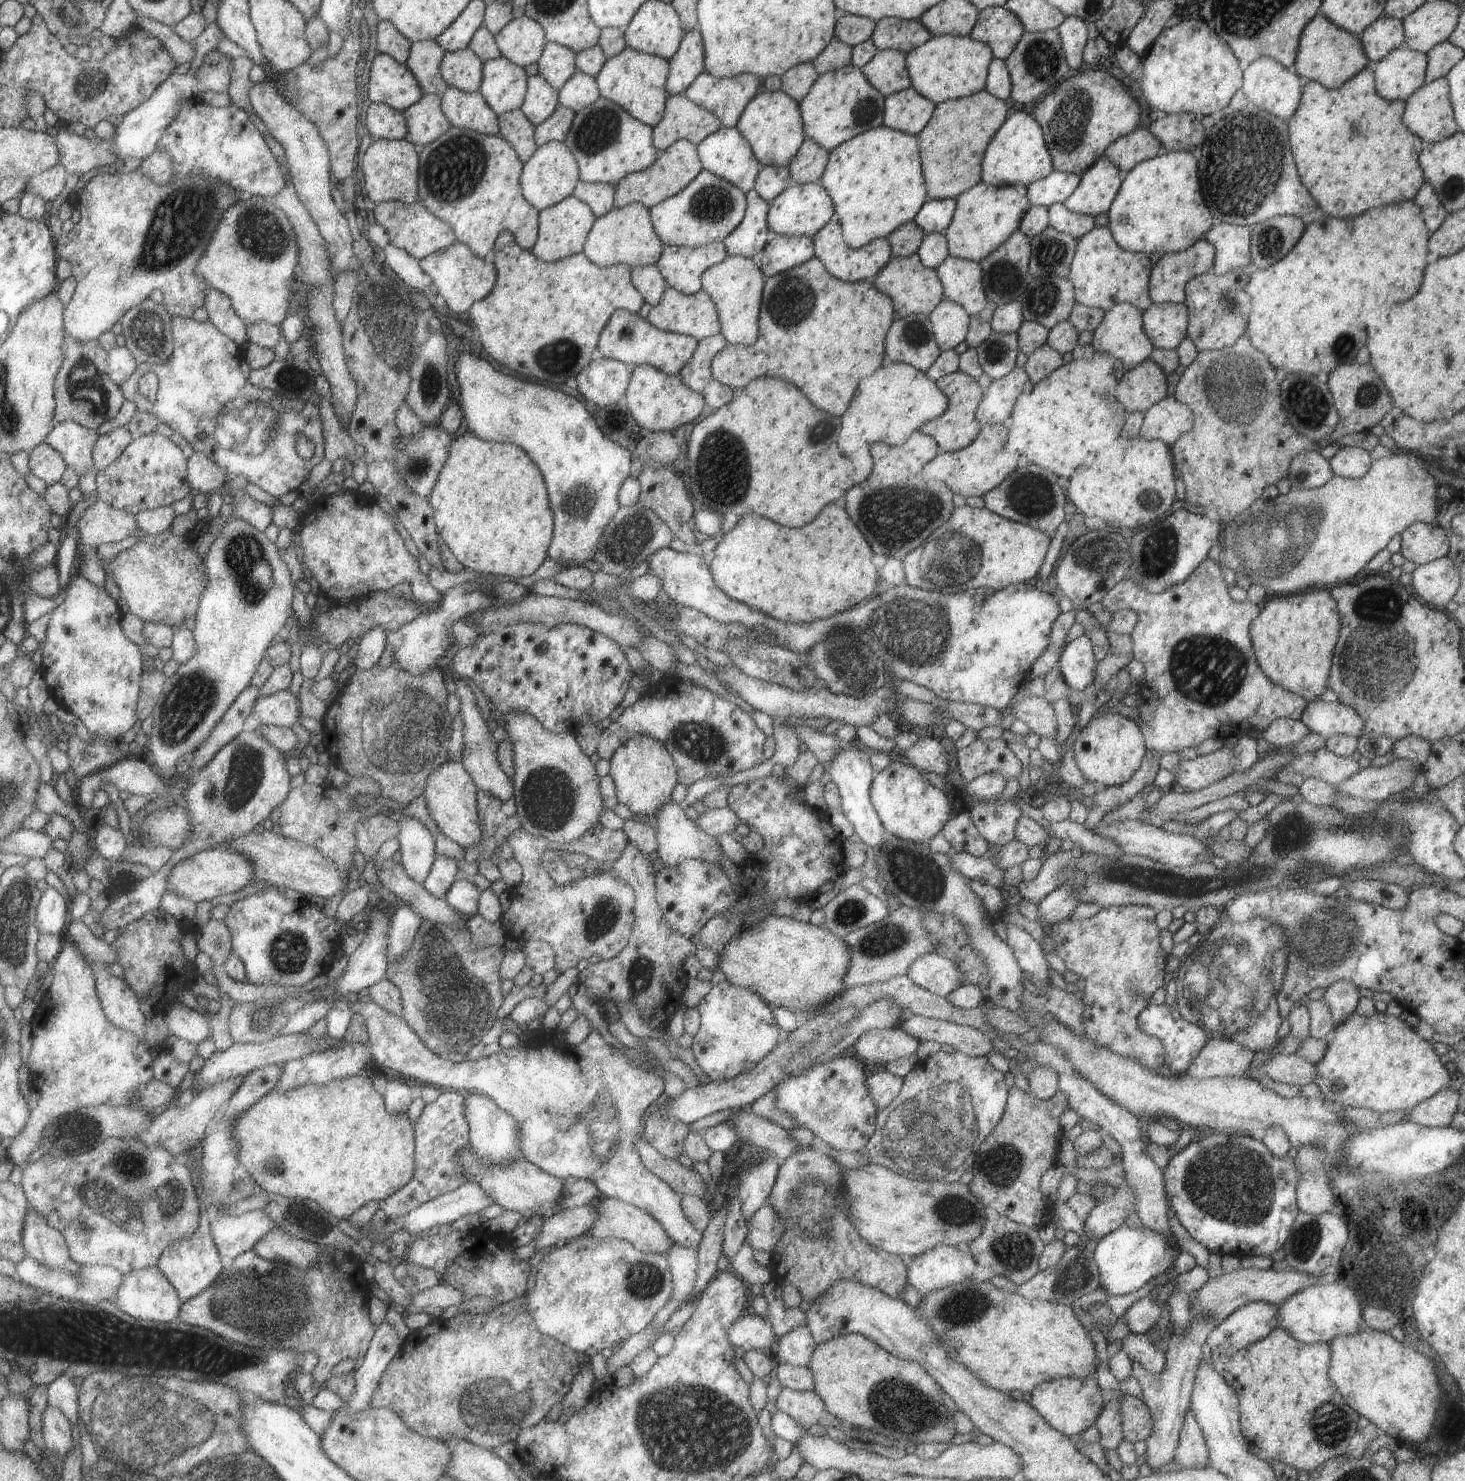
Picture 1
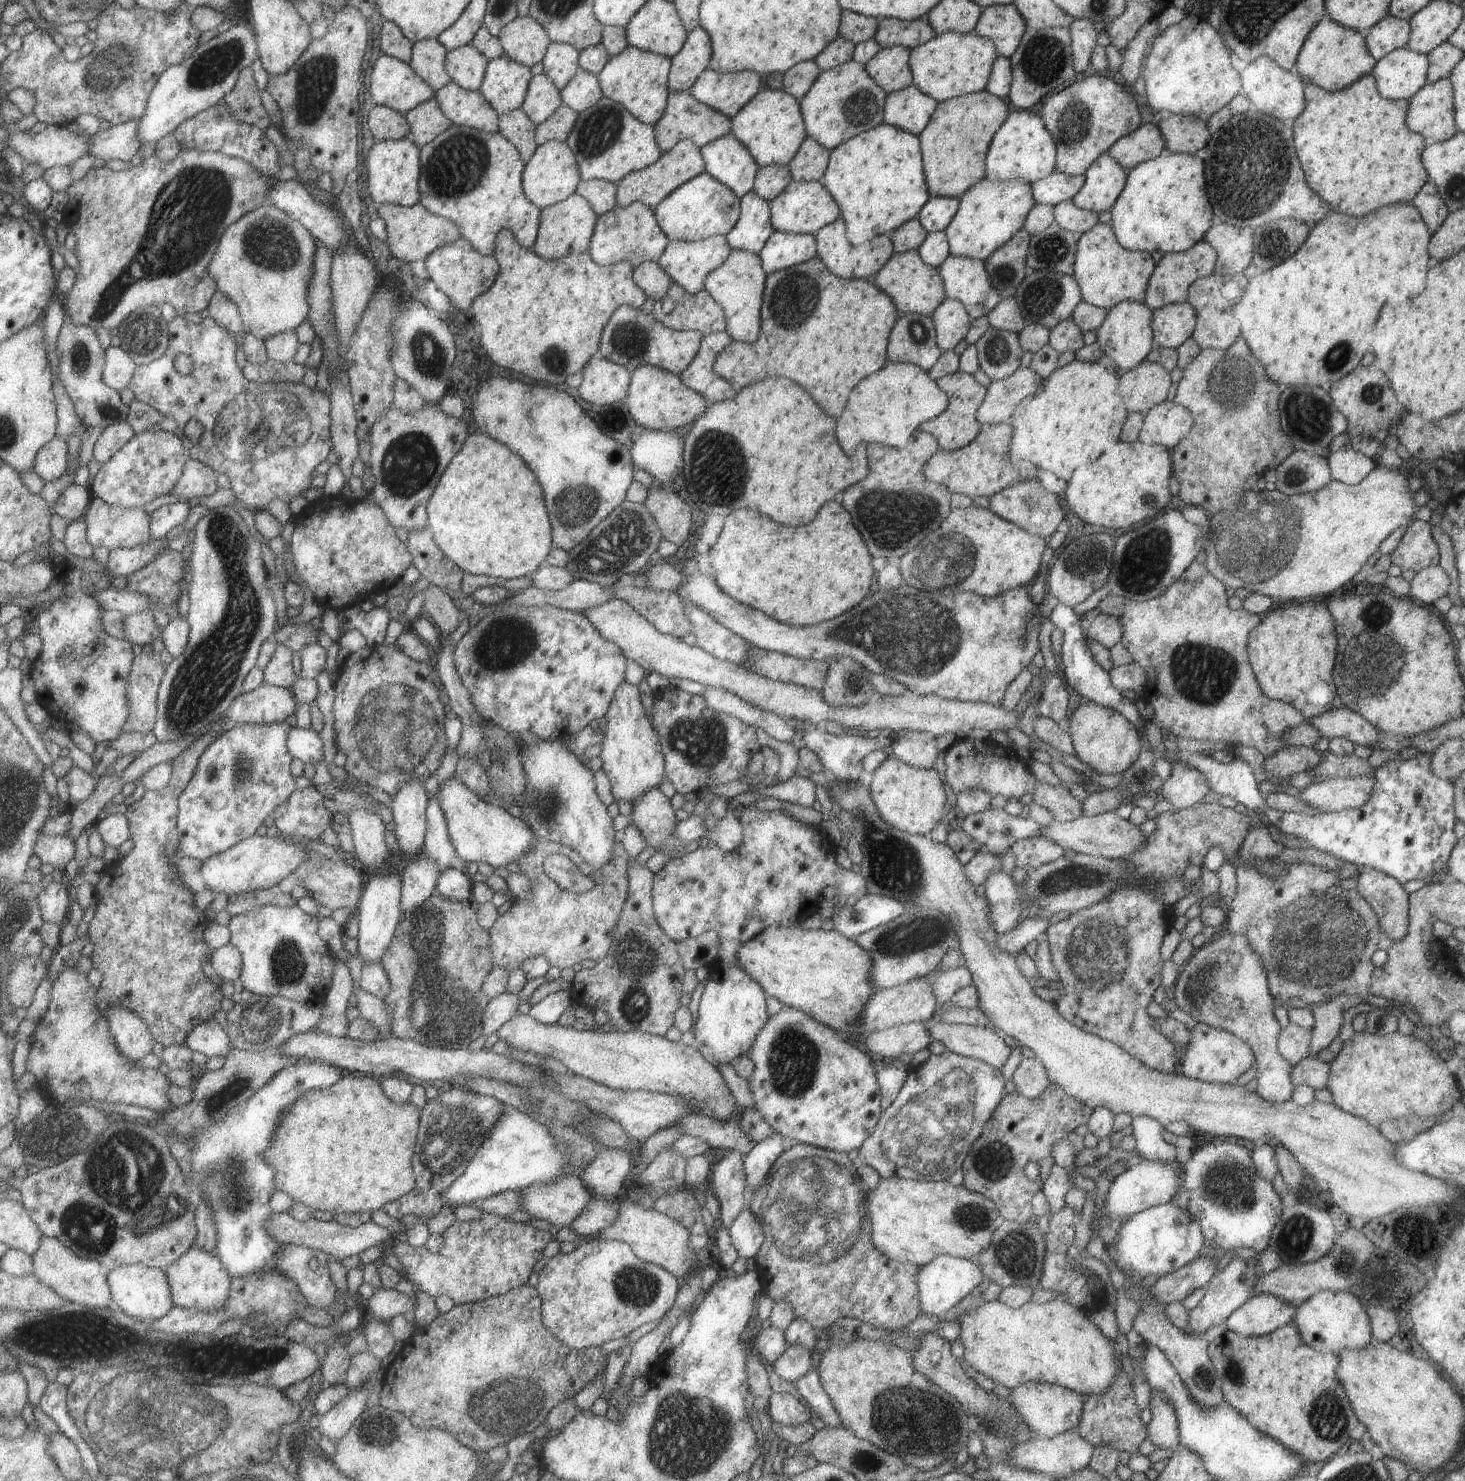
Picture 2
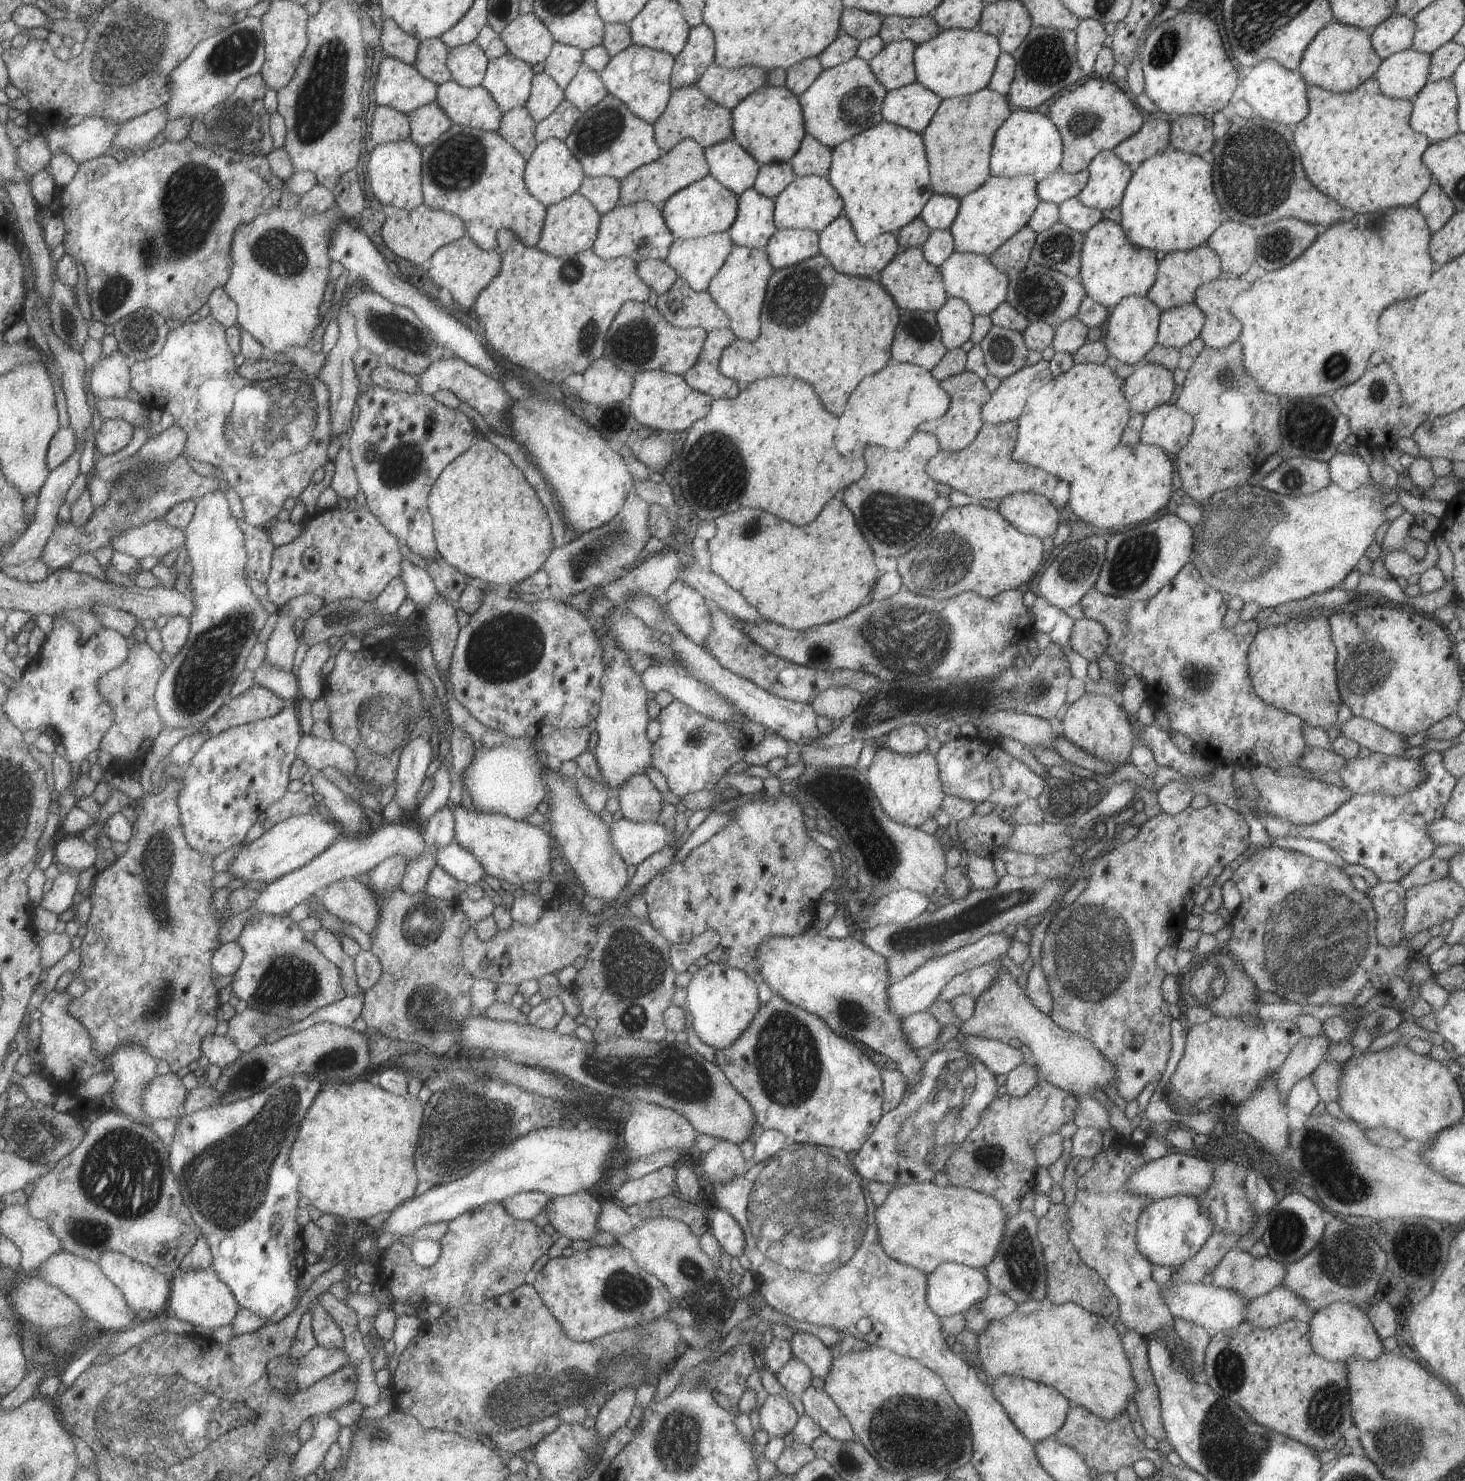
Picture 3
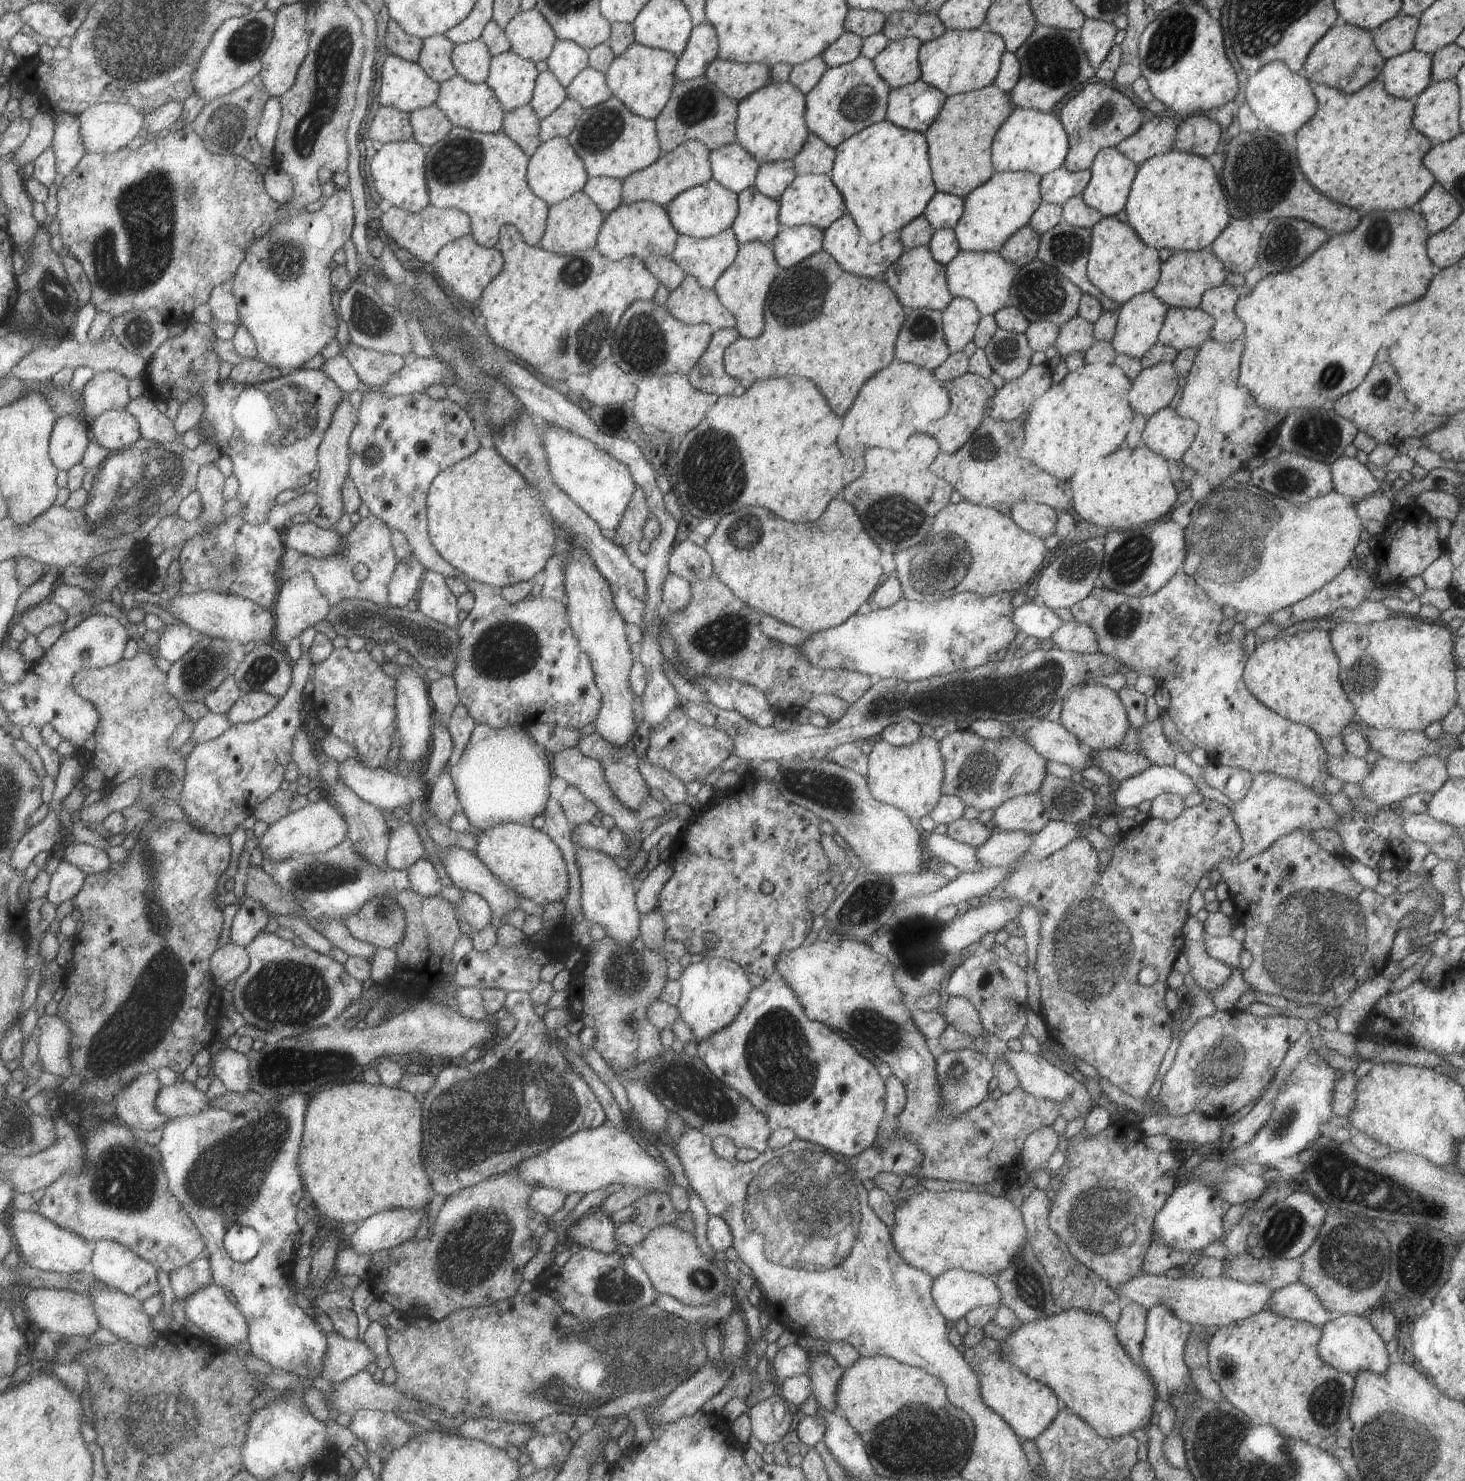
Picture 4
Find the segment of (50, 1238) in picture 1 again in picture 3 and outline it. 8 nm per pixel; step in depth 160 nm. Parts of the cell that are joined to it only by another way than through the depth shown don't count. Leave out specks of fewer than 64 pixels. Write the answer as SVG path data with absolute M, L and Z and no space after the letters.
M63 1251L51 1256L51 1260L47 1260L38 1270L42 1280L59 1286L65 1294L71 1296L85 1310L88 1319L95 1322L105 1333L125 1331L131 1322L137 1319L135 1310L129 1308L121 1290L111 1282L99 1263Z

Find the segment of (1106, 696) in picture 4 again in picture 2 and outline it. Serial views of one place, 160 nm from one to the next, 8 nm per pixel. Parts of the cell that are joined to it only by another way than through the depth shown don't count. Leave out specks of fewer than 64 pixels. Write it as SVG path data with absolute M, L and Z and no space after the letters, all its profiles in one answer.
M1091 701L1079 704L1064 728L1070 734L1076 758L1098 774L1123 774L1141 748L1136 728L1122 714Z

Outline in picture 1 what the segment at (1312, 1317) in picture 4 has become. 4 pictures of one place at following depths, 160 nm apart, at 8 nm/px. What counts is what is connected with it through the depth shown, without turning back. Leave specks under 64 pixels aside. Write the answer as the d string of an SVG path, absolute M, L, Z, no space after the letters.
M1263 1301L1247 1303L1237 1310L1234 1310L1218 1325L1213 1326L1204 1342L1206 1342L1207 1346L1211 1349L1231 1347L1235 1350L1241 1350L1242 1348L1261 1340L1263 1337L1266 1337L1267 1334L1271 1332L1271 1329L1274 1329L1277 1326L1276 1306Z

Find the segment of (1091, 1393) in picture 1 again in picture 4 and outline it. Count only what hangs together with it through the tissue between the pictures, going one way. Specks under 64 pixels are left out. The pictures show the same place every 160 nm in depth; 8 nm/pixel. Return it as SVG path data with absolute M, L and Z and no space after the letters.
M983 1337L983 1340L975 1346L960 1348L960 1350L967 1364L976 1374L983 1402L1005 1420L1021 1440L1034 1440L1051 1424L1061 1406L1057 1395L1047 1385L1033 1381L1016 1366L1005 1362L996 1340Z

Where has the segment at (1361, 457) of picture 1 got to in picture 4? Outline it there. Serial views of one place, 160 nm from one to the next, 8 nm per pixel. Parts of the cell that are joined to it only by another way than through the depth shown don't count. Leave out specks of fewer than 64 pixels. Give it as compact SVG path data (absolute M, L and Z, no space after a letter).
M1343 455L1329 465L1329 469L1334 491L1349 496L1355 502L1378 493L1381 486L1381 482L1355 457L1347 458Z

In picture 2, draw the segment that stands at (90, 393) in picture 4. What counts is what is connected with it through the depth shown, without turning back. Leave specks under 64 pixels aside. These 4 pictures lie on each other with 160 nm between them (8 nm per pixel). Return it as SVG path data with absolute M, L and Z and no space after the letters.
M121 347L106 349L106 367L103 380L117 392L127 386L136 364Z

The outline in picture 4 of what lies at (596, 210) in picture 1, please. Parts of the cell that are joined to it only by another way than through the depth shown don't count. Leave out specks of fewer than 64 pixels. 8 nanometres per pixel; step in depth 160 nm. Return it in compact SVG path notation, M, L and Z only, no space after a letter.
M588 177L582 191L604 214L615 210L622 203L622 181L613 177Z

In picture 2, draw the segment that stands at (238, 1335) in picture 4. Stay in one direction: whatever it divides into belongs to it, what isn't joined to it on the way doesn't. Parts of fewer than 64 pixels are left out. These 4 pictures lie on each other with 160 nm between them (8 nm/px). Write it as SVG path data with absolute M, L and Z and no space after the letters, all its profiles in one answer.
M193 1244L177 1260L165 1267L163 1272L170 1281L174 1306L196 1311L220 1309L227 1298L230 1276L215 1252L207 1252Z

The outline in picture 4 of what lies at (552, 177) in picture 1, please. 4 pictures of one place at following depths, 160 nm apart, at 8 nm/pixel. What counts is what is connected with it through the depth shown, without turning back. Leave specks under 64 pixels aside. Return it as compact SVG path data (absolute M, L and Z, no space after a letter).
M553 137L540 142L535 152L528 157L526 183L531 192L548 205L565 200L575 192L581 191L587 179L583 161L575 154L566 137Z

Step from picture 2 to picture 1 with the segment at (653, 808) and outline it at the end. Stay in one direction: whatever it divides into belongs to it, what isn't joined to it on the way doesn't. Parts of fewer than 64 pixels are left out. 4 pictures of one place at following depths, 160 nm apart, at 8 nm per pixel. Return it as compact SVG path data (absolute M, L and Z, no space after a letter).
M672 800L666 802L658 808L654 816L657 817L657 829L655 832L658 845L656 852L665 866L672 867L687 859L699 859L703 862L719 865L717 861L722 851L716 838L703 832L694 820L685 817L683 809L677 803Z

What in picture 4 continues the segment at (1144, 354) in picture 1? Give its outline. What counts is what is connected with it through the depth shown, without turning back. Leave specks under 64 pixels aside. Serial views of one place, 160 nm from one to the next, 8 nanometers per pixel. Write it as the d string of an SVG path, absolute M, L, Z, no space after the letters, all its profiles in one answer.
M1150 291L1134 295L1118 310L1114 336L1110 341L1116 355L1127 355L1141 359L1156 343L1158 333L1168 309Z

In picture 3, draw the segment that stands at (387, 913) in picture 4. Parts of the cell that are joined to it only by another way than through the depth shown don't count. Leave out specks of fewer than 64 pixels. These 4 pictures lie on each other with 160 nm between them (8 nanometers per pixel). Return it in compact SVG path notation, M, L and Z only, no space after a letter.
M358 878L340 879L318 893L323 907L342 922L370 935L379 920L378 902Z

